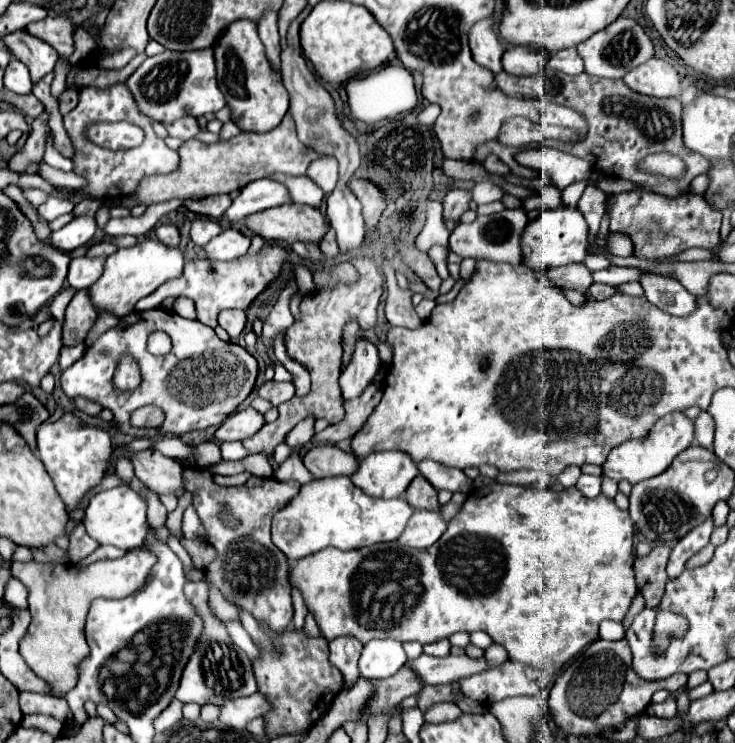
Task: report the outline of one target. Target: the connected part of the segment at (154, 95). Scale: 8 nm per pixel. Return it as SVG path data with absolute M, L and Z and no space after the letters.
M212 49L200 51L164 51L142 61L142 65L128 77L128 91L142 115L154 123L170 125L182 117L202 117L206 113L216 113L226 107L226 97L218 89L214 53Z

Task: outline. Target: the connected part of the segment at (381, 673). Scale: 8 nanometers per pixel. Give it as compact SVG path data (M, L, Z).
M372 639L364 645L360 657L360 675L366 679L384 679L404 667L406 651L396 639Z

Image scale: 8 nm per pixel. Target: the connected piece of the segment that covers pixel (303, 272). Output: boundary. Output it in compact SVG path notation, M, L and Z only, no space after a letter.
M294 265L294 275L296 275L296 283L298 283L298 289L300 289L300 295L312 293L314 281L312 281L312 275L310 275L308 267L306 265Z

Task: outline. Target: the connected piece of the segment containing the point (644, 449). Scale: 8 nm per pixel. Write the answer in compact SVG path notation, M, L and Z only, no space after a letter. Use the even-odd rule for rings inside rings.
M682 411L668 413L662 419L658 419L656 425L652 427L652 431L646 437L642 437L640 441L626 441L624 445L614 447L610 451L604 467L602 467L604 477L614 479L616 483L622 481L622 479L626 479L632 485L636 485L636 483L640 483L644 479L656 477L664 469L668 469L668 465L674 461L674 457L680 451L684 451L686 447L690 447L692 441L694 441L694 421L688 419Z

